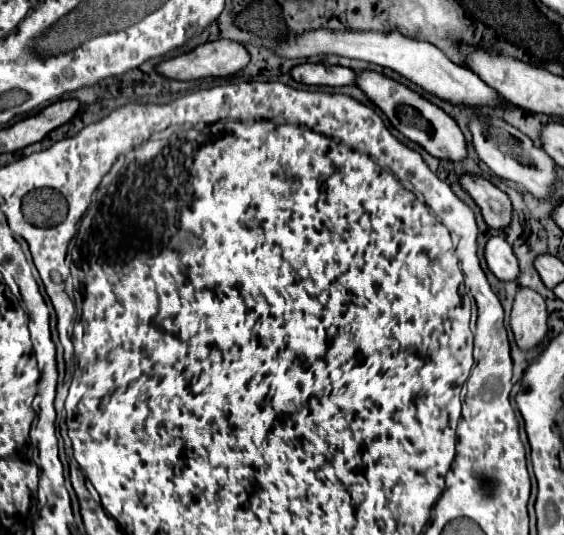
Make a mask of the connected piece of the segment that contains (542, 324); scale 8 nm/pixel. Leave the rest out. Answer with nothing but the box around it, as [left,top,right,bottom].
[509,288,547,350]

